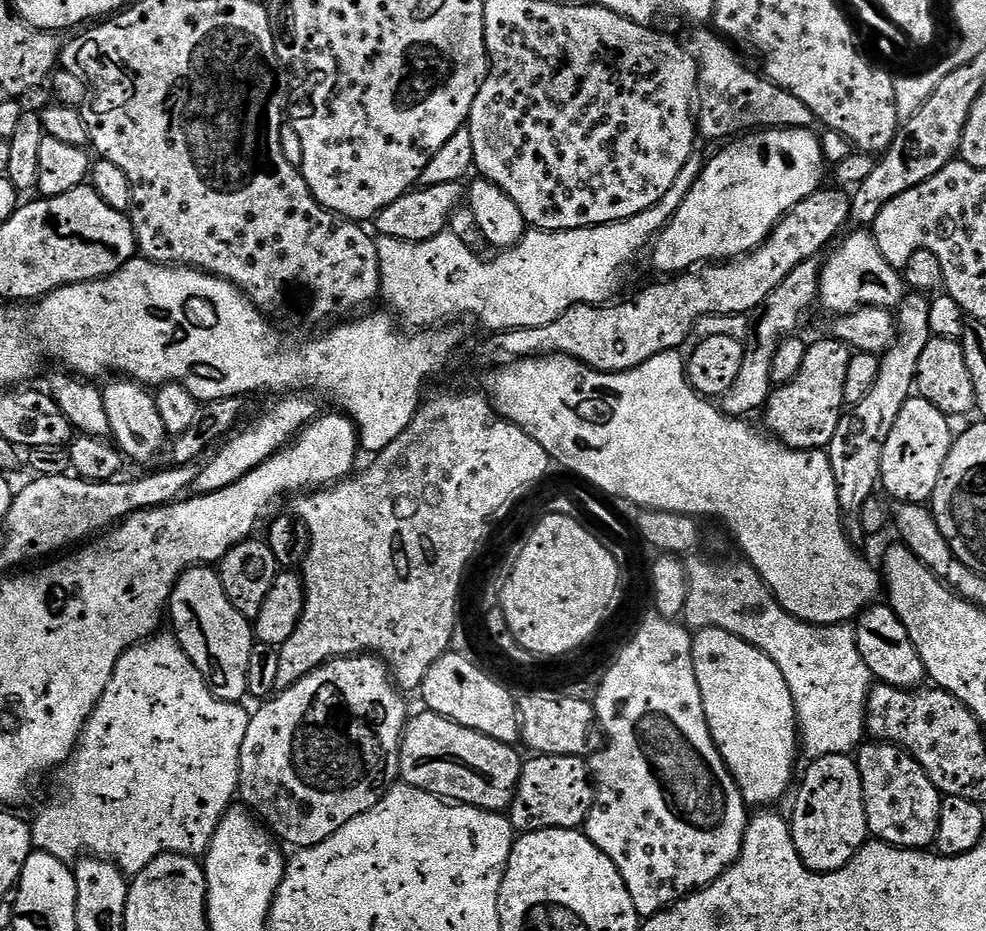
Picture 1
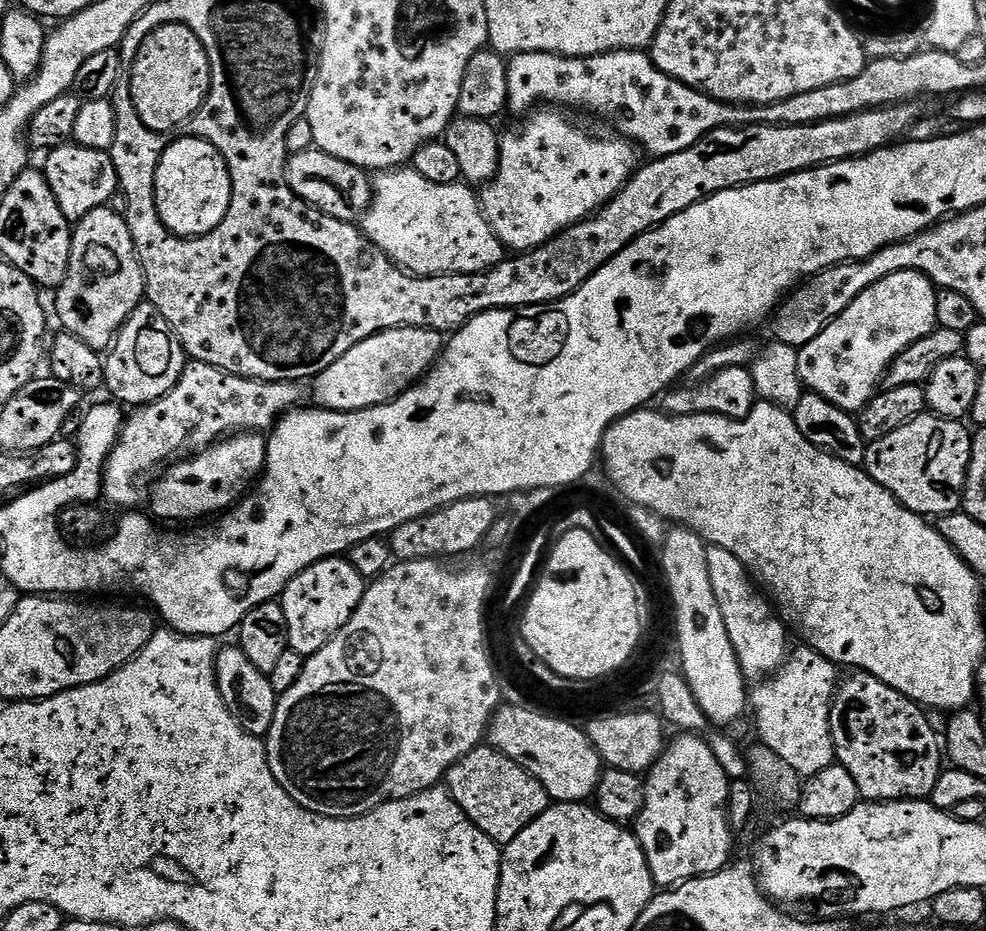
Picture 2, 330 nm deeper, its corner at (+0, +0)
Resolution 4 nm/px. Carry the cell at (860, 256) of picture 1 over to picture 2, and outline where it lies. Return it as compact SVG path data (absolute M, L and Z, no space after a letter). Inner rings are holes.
M899 272L890 274L890 278L882 278L882 282L874 282L842 314L835 316L808 345L798 351L798 374L800 382L809 393L820 395L826 402L833 403L842 411L851 414L859 414L876 395L882 381L888 374L888 367L892 360L906 350L906 346L914 346L926 334L930 334L937 328L935 318L935 302L938 289L928 277L920 272Z

